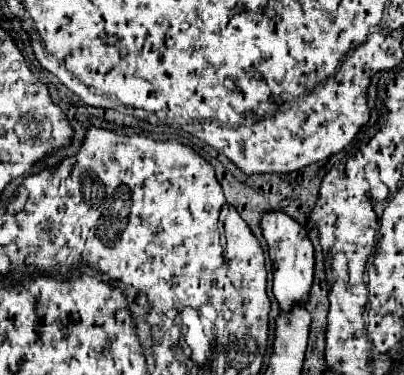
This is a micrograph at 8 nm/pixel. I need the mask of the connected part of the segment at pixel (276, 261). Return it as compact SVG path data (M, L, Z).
M264 212L262 216L262 236L268 242L268 254L274 268L274 296L282 310L288 308L288 304L304 302L312 284L314 276L314 248L308 238L308 232L304 226L300 226L294 218L290 218L286 212Z

